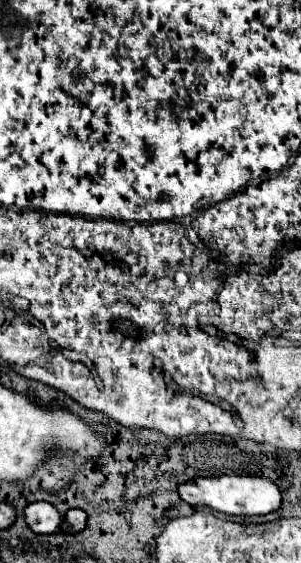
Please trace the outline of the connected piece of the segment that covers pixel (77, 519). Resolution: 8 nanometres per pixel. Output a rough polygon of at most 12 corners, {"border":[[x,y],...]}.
{"border":[[70,509],[62,531],[80,533],[86,527],[88,515],[82,509]]}

